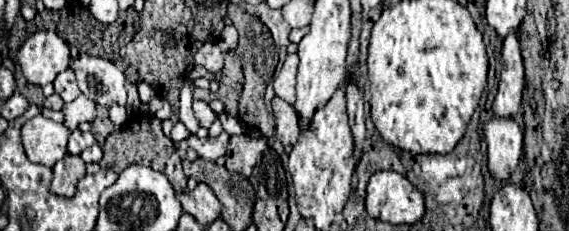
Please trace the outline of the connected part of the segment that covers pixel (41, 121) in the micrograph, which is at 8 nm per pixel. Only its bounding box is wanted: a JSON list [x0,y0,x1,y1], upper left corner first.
[21,114,69,168]

